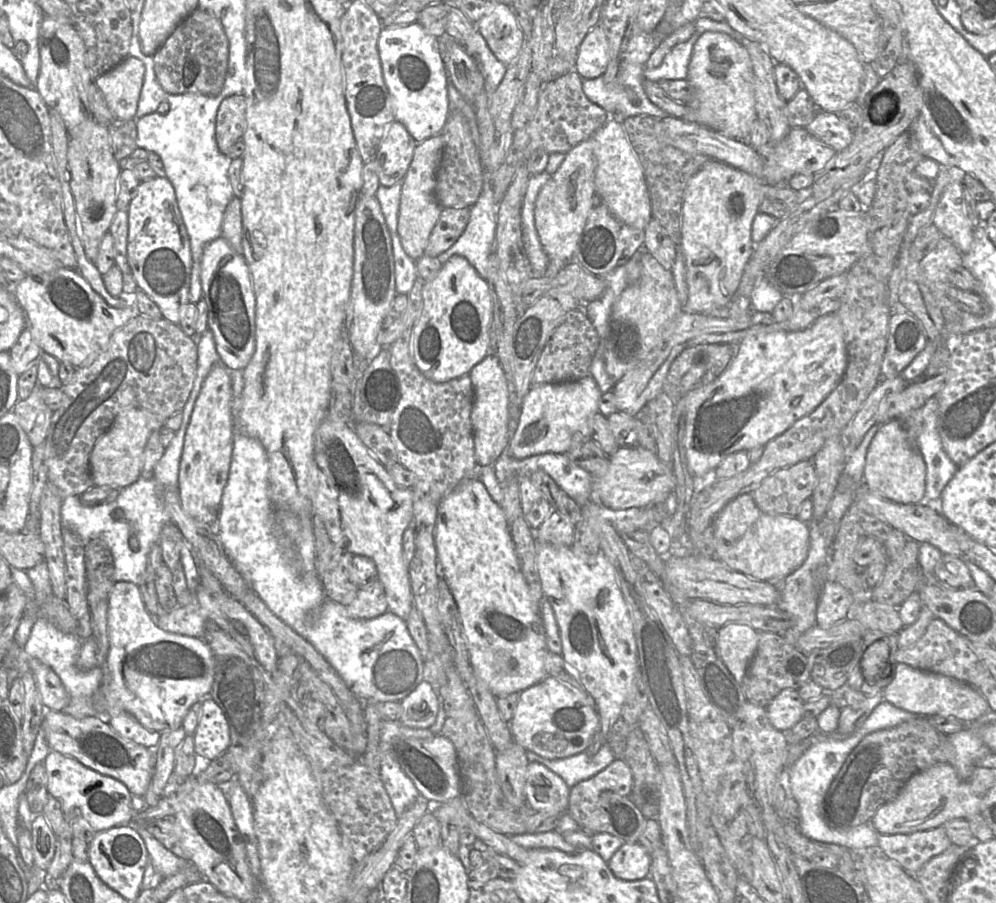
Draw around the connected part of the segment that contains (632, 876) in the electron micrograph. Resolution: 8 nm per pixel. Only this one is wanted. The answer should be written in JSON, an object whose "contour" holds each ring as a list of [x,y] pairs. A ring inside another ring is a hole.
{"contour":[[[639,842],[624,843],[607,862],[613,875],[621,880],[641,880],[650,875],[651,854]]]}

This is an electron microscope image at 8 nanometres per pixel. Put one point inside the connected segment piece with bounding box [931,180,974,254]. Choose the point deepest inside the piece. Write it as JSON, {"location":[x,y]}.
{"location":[950,217]}

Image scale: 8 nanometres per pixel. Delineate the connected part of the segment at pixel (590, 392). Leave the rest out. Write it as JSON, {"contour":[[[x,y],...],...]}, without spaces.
{"contour":[[[590,376],[575,381],[533,385],[522,401],[518,426],[510,435],[507,452],[516,459],[544,453],[567,454],[574,436],[589,436],[588,417],[598,412],[601,395],[596,381]]]}

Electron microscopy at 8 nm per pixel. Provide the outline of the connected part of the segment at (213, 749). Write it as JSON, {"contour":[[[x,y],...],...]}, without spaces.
{"contour":[[[210,697],[201,701],[201,714],[192,735],[195,753],[214,760],[228,750],[230,734],[227,719]]]}

